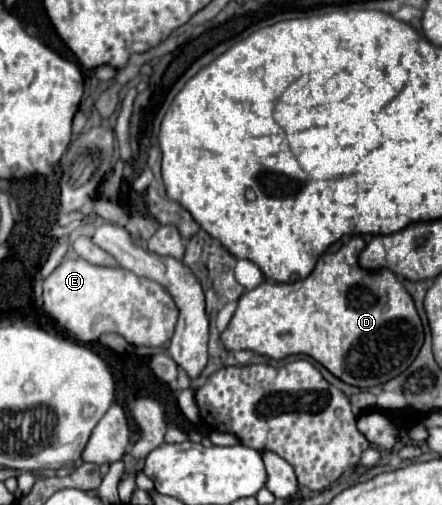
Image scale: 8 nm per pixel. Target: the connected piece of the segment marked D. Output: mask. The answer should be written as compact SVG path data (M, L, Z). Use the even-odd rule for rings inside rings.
M352 236L350 242L344 244L338 252L322 254L308 278L292 284L262 282L254 290L244 292L228 328L220 336L222 344L232 352L252 350L274 360L282 360L292 354L306 354L320 362L342 382L358 388L386 384L388 380L400 376L420 352L424 342L424 328L414 300L390 270L368 272L358 266L358 254L364 246L366 242L360 236Z

